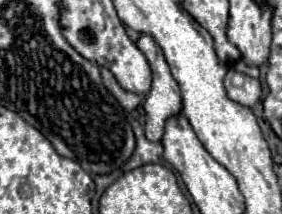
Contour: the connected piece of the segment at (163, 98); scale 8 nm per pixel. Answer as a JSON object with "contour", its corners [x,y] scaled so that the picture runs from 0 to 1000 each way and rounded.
{"contour":[[[504,164],[482,210],[518,257],[539,313],[539,416],[511,472],[511,519],[518,519],[511,612],[518,612],[518,650],[553,668],[582,631],[589,556],[645,519],[645,435],[624,369],[610,360],[596,322],[574,229],[546,201],[546,182],[525,164]]]}

